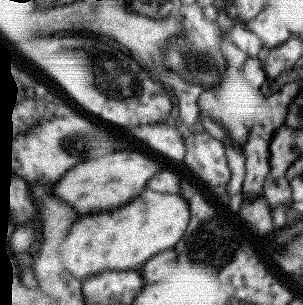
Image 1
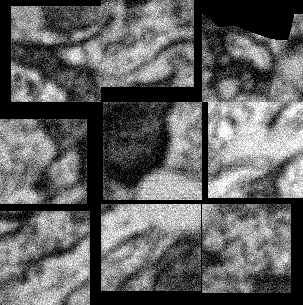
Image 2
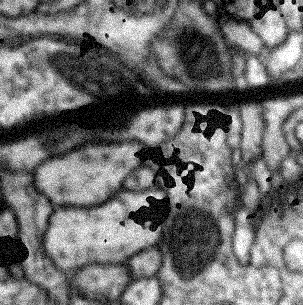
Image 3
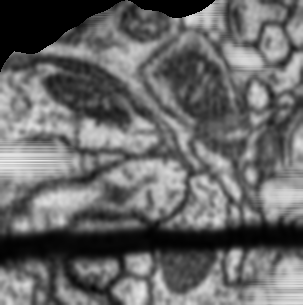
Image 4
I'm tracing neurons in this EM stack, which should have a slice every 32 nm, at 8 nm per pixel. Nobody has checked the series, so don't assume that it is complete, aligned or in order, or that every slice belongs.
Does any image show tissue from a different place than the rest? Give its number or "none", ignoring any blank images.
2

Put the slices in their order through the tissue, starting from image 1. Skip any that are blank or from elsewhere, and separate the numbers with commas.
1, 3, 4

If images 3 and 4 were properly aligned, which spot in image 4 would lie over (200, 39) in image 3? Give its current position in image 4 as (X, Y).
(203, 67)

